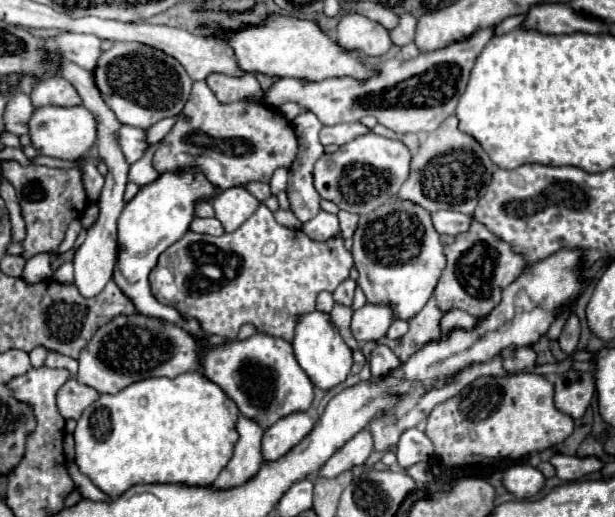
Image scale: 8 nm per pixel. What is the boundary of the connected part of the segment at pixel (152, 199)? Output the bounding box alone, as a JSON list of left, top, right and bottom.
[117,169,216,337]

